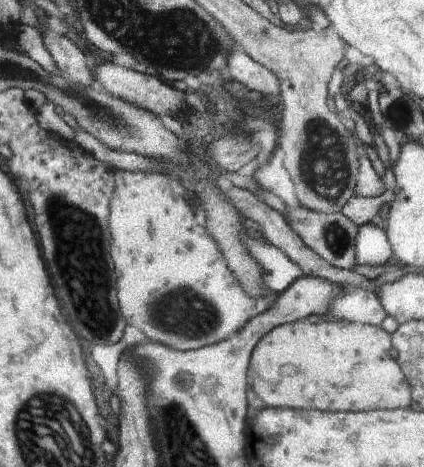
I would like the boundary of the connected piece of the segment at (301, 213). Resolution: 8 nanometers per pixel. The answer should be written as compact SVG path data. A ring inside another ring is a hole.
M298 205L297 207L287 206L287 212L284 216L291 229L301 238L301 241L310 250L318 253L320 258L339 269L352 269L352 266L356 265L355 240L359 226L346 218L344 214L341 212L321 213Z

